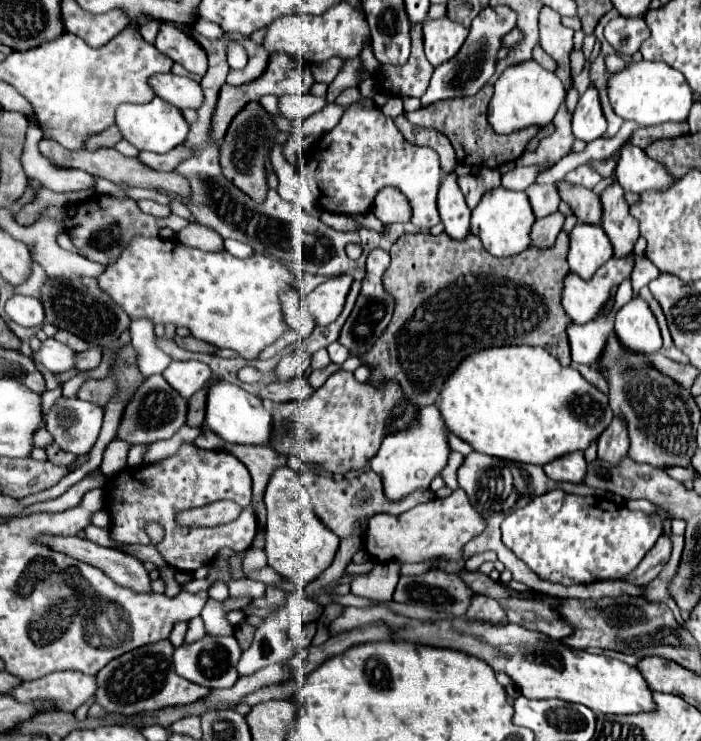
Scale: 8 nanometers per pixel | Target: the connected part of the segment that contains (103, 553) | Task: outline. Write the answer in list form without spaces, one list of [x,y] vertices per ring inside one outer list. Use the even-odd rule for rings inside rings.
[[[43,536],[41,538],[49,548],[59,550],[71,558],[87,562],[103,570],[113,582],[125,586],[133,592],[153,592],[151,578],[143,562],[127,552],[99,546],[91,540],[81,540],[77,536]]]

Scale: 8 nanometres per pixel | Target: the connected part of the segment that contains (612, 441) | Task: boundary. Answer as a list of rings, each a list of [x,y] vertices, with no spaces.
[[[615,416],[609,428],[605,428],[599,436],[599,458],[611,464],[617,464],[629,450],[629,432],[627,422],[621,416]]]

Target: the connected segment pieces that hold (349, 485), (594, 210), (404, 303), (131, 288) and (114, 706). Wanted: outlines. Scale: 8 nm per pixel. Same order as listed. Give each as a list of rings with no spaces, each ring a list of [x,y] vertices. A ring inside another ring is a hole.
[[[305,472],[301,474],[301,482],[305,484],[305,488],[309,490],[311,498],[313,498],[313,506],[315,506],[315,514],[321,518],[321,522],[335,532],[339,538],[349,538],[349,536],[365,536],[365,530],[361,528],[363,524],[369,522],[369,518],[373,518],[375,514],[403,514],[405,510],[429,502],[435,498],[433,490],[417,490],[413,494],[409,494],[405,500],[391,504],[385,500],[383,496],[383,486],[381,486],[381,478],[375,472],[363,472],[357,478],[343,478],[343,480],[333,480],[331,476],[319,476],[313,472]]]
[[[557,182],[561,200],[565,200],[571,210],[575,212],[577,220],[585,224],[599,226],[601,222],[601,200],[593,190],[581,188],[581,186],[569,186],[567,182]]]
[[[565,230],[559,232],[557,242],[551,248],[531,246],[509,258],[493,258],[473,234],[463,242],[451,240],[445,232],[439,236],[429,232],[401,236],[391,246],[391,264],[383,274],[383,286],[395,298],[395,314],[377,344],[363,354],[363,360],[375,366],[369,380],[379,382],[395,378],[403,386],[407,398],[421,408],[435,402],[441,384],[465,356],[489,346],[543,346],[561,362],[561,366],[569,366],[571,350],[565,330],[571,326],[571,318],[561,306],[561,286],[565,274],[569,274],[567,252],[569,232]]]
[[[137,236],[117,262],[109,264],[101,276],[97,276],[97,284],[113,302],[117,302],[125,314],[129,314],[131,320],[147,318],[153,324],[173,324],[173,326],[187,326],[191,330],[191,336],[205,340],[217,348],[231,348],[241,358],[253,360],[259,356],[263,348],[273,344],[277,338],[283,336],[283,332],[289,330],[289,324],[285,322],[285,314],[281,310],[281,292],[295,288],[295,272],[269,256],[253,254],[249,258],[235,258],[227,250],[217,252],[205,252],[193,246],[187,246],[173,240],[163,238],[147,238]]]
[[[169,640],[155,642],[149,646],[141,646],[137,650],[125,652],[121,658],[113,658],[105,668],[101,668],[95,676],[97,680],[97,692],[95,702],[105,710],[113,714],[131,716],[143,710],[159,710],[165,706],[175,704],[191,704],[197,698],[203,698],[209,690],[193,684],[173,670],[173,644]]]

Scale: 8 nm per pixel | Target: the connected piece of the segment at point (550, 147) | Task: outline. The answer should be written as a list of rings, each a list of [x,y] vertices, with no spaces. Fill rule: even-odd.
[[[563,102],[561,110],[557,110],[555,118],[553,118],[553,126],[555,132],[539,142],[539,148],[535,152],[525,152],[519,158],[519,166],[531,166],[531,164],[555,164],[559,162],[563,156],[567,156],[571,152],[571,146],[575,142],[573,132],[571,132],[571,112],[567,110],[567,104]]]

